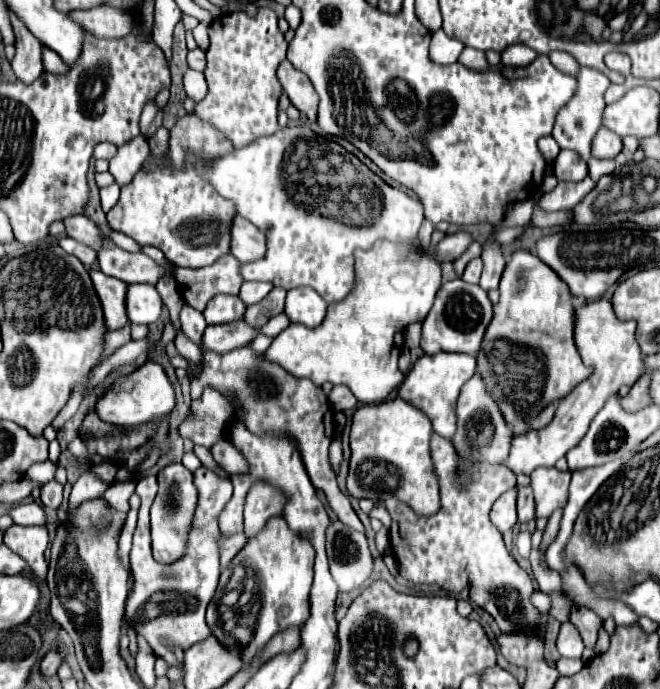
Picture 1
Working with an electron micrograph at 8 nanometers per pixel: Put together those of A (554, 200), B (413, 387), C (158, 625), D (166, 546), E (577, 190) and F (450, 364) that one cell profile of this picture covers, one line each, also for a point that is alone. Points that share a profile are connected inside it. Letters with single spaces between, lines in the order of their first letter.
A E
B F
C
D

